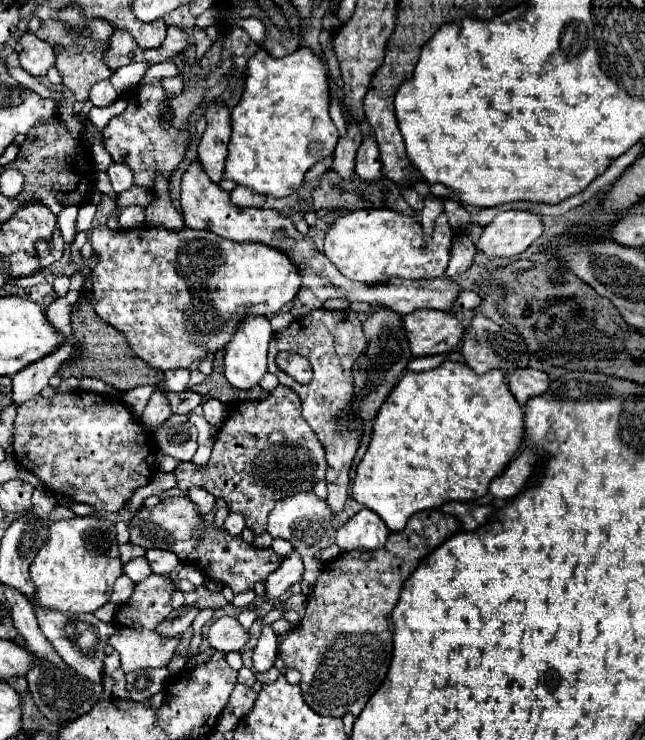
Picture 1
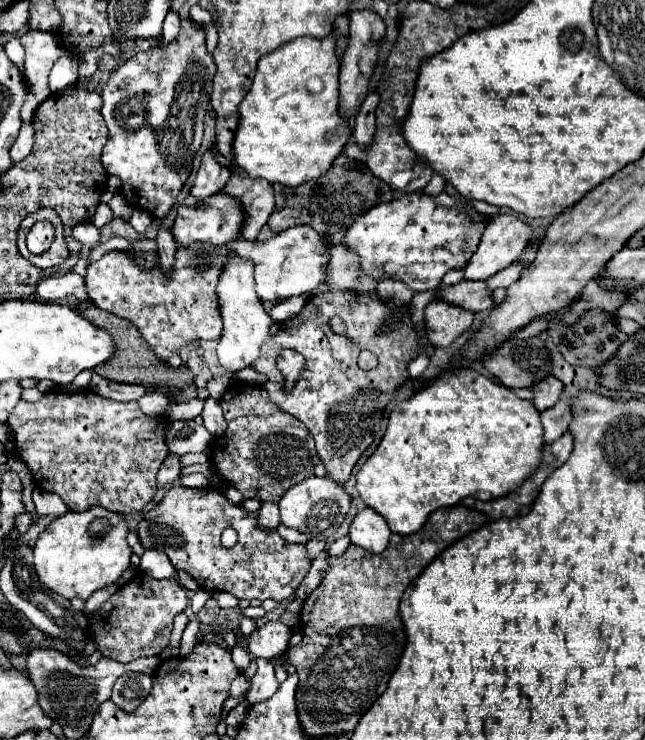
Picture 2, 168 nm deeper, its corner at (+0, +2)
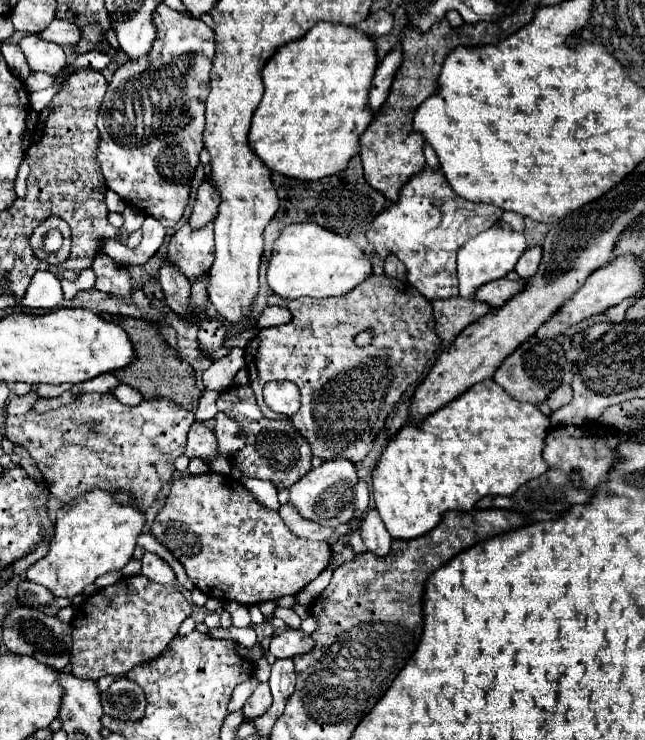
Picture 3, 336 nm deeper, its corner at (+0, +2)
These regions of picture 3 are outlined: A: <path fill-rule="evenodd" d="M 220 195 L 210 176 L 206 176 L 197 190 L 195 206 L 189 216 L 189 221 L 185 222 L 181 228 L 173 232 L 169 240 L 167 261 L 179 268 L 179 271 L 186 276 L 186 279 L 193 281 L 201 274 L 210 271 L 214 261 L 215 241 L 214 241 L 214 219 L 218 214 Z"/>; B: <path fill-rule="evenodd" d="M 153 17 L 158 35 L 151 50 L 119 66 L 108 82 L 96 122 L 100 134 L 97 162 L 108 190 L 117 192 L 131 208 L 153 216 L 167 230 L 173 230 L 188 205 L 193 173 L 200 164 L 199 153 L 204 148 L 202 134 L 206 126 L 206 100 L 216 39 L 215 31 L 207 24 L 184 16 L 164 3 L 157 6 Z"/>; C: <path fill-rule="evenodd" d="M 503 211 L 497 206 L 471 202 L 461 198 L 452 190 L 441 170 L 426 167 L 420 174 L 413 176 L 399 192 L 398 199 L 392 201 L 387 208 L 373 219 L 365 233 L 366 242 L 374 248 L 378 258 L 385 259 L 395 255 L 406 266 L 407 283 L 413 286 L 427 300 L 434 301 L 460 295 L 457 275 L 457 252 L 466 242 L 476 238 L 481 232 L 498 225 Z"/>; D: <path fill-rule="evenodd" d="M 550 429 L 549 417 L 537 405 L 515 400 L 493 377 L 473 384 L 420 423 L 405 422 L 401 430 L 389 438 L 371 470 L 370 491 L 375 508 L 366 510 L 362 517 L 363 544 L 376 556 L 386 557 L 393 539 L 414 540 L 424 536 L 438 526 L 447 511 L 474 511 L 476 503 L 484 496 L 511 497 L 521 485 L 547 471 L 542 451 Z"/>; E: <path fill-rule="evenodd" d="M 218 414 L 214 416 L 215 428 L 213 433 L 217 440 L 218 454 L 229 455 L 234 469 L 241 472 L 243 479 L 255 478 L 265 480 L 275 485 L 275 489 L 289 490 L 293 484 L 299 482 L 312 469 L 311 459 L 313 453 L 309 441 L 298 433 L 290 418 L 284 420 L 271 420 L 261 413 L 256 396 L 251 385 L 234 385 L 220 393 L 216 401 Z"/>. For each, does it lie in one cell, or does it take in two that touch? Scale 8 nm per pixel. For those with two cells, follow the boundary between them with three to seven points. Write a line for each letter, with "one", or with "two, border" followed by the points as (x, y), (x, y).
A: two, border (189, 221), (188, 223), (194, 228), (201, 227), (208, 221), (213, 221)
B: one
C: one
D: two, border (376, 508), (384, 526), (393, 538)
E: two, border (218, 412), (226, 413), (239, 428), (244, 438), (243, 445), (229, 455)

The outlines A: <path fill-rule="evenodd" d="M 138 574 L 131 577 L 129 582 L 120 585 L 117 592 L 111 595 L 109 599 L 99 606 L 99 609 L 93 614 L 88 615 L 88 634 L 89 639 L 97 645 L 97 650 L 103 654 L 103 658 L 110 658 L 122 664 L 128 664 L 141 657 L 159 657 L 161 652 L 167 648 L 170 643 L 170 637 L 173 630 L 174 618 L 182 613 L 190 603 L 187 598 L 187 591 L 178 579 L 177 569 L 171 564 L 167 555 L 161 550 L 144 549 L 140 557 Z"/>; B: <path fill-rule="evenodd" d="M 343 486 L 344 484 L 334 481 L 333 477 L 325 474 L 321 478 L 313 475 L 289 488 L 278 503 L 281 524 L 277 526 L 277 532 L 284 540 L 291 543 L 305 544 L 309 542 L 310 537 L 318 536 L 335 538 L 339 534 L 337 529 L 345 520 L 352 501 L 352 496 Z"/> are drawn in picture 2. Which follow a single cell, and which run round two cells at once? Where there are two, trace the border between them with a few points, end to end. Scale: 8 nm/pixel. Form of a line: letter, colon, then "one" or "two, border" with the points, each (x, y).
A: two, border (139, 572), (157, 579), (176, 576)
B: two, border (281, 524), (304, 532), (309, 537)

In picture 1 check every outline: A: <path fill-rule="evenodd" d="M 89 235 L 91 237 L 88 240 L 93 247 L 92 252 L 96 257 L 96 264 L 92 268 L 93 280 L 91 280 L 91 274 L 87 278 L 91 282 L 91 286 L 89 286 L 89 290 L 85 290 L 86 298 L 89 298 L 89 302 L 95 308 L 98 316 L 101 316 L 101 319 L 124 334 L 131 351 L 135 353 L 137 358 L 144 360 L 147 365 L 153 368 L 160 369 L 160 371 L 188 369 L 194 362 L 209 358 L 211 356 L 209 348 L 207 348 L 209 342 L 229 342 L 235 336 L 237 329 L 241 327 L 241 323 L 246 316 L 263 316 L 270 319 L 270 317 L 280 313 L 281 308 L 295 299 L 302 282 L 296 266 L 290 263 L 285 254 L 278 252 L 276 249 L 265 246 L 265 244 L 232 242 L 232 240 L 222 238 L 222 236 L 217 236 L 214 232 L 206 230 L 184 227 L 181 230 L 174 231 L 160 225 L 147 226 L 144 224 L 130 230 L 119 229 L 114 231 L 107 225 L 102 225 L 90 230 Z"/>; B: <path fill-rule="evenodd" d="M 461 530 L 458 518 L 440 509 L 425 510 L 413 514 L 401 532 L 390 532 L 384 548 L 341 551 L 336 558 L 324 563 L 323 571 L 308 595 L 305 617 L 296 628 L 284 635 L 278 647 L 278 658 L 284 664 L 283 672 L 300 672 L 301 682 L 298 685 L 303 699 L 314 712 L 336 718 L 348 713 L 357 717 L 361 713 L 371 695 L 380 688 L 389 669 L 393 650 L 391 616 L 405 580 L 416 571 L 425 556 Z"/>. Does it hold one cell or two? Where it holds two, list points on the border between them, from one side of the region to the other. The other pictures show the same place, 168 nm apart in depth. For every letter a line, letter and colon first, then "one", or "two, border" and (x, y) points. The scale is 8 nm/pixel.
A: one
B: one

